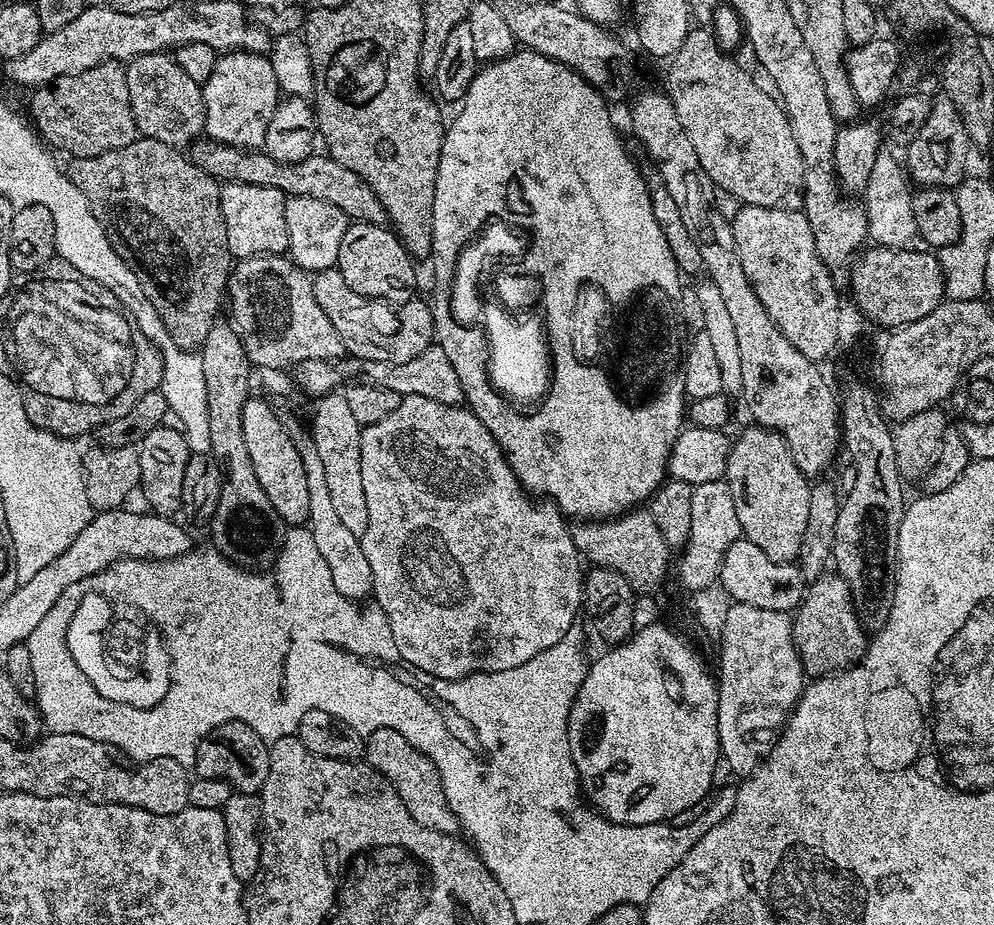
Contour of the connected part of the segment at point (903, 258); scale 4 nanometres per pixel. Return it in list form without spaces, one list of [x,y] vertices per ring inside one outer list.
[[[868,246],[863,249],[851,261],[850,269],[852,268],[852,296],[856,307],[859,308],[861,314],[864,316],[865,321],[876,324],[881,324],[882,327],[888,328],[887,330],[895,330],[897,328],[904,328],[907,324],[918,322],[918,318],[926,318],[926,314],[930,314],[930,310],[934,310],[945,299],[944,295],[944,275],[940,269],[940,261],[931,251],[923,250],[924,252],[908,252],[912,250],[905,250],[904,248],[882,248],[879,246]]]

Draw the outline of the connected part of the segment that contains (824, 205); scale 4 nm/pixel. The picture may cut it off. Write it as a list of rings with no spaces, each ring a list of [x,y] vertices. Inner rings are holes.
[[[804,180],[802,211],[809,220],[821,263],[832,270],[842,267],[844,263],[845,267],[868,240],[868,220],[864,216],[864,209],[852,200],[855,199],[841,198],[838,195],[838,185],[828,184],[828,180]]]

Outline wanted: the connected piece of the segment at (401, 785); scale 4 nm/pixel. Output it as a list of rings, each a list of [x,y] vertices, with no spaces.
[[[379,728],[367,733],[363,759],[371,768],[378,770],[378,774],[382,774],[390,786],[394,786],[398,798],[402,798],[402,806],[410,810],[410,818],[414,818],[414,822],[451,836],[461,831],[460,819],[446,802],[446,790],[442,790],[442,778],[438,778],[434,762],[430,762],[422,750],[410,746],[410,742],[406,742],[398,730]]]

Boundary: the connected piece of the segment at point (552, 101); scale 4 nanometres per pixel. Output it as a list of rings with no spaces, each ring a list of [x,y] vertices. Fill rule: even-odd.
[[[513,50],[501,60],[485,63],[477,71],[475,78],[470,82],[468,93],[464,95],[459,105],[460,113],[447,125],[442,142],[442,154],[438,162],[438,178],[434,190],[434,234],[432,235],[432,254],[430,257],[430,274],[448,274],[452,270],[453,260],[461,243],[469,233],[476,229],[477,225],[486,219],[494,219],[498,216],[518,219],[518,222],[532,224],[536,233],[542,236],[546,233],[546,227],[556,224],[563,228],[563,246],[560,256],[553,257],[554,266],[553,285],[559,286],[565,297],[569,296],[572,288],[577,288],[580,280],[596,280],[596,284],[604,284],[604,289],[610,290],[611,296],[621,296],[626,292],[633,292],[651,285],[661,293],[676,294],[682,288],[682,273],[674,262],[674,254],[670,254],[670,246],[666,242],[666,234],[662,234],[662,226],[654,218],[652,204],[649,202],[647,185],[644,178],[640,178],[640,172],[635,164],[628,158],[627,152],[622,148],[620,136],[608,117],[608,104],[600,97],[602,94],[599,87],[589,83],[575,75],[570,74],[569,68],[550,57],[544,57],[540,53],[529,50]]]

